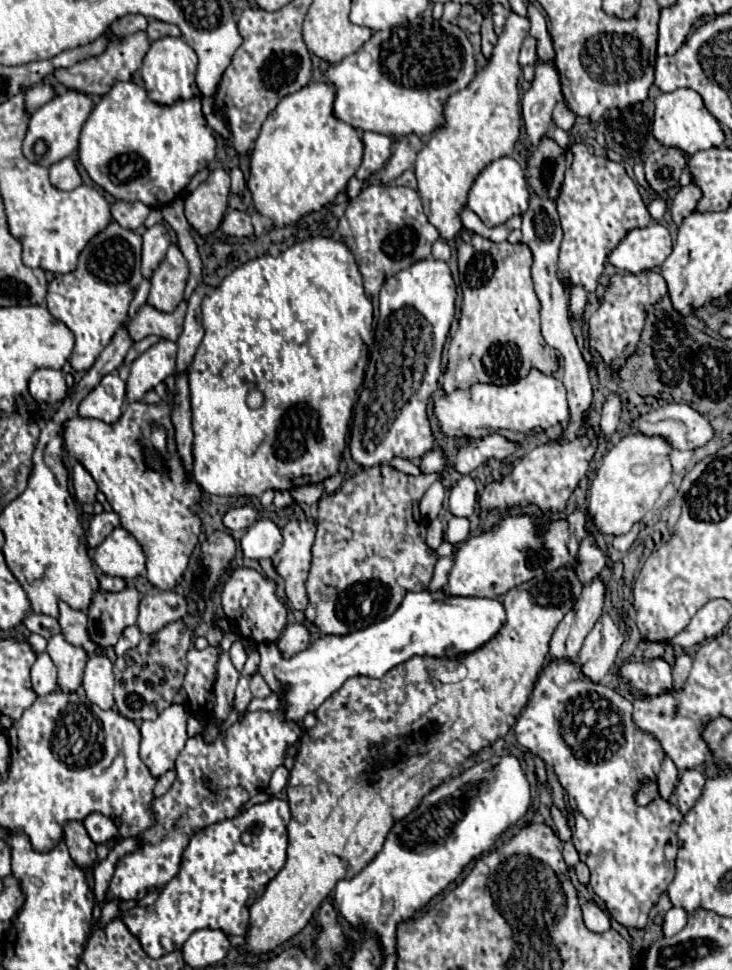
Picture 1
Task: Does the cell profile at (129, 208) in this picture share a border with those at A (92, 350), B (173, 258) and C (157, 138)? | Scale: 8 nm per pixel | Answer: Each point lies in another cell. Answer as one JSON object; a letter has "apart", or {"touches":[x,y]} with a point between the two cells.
{"A":{"touches":[124,227]},"B":"apart","C":{"touches":[135,201]}}

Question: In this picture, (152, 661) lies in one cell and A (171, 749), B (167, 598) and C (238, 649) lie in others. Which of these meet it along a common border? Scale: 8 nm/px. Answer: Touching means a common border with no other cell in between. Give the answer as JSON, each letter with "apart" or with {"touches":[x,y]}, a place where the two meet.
{"A":{"touches":[158,715]},"B":{"touches":[163,627]},"C":"apart"}

